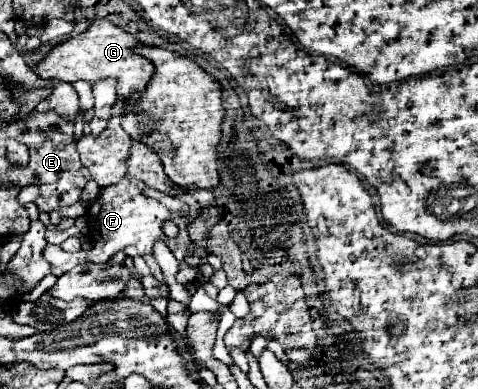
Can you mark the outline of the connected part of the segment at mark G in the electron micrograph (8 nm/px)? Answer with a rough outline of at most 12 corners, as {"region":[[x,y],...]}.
{"region":[[108,19],[56,45],[44,79],[116,77],[120,97],[142,93],[154,65],[140,41]]}

